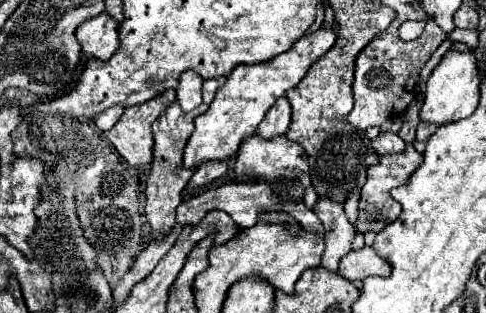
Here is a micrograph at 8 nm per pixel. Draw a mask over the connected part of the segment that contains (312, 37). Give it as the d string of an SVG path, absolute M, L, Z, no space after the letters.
M323 24L317 32L299 38L295 46L289 48L289 52L283 52L267 62L235 66L227 76L225 84L217 90L209 110L203 116L195 118L195 132L191 134L185 146L183 156L185 166L195 168L205 160L223 160L235 156L239 144L255 134L257 126L265 118L267 110L277 102L277 98L285 96L287 90L295 88L301 82L309 66L333 46L335 38L337 38L337 24L335 26Z

